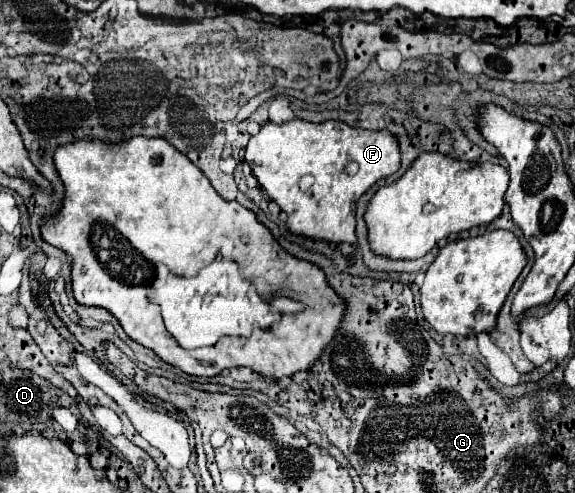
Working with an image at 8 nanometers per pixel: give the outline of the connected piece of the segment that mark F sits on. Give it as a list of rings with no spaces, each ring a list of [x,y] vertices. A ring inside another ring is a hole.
[[[292,119],[282,125],[268,121],[262,125],[258,135],[250,137],[244,161],[250,165],[254,177],[264,187],[268,197],[276,201],[284,213],[288,213],[288,227],[292,233],[314,239],[326,239],[332,243],[356,243],[356,201],[378,179],[388,177],[400,169],[398,141],[394,141],[390,133],[354,129],[342,121],[310,123],[302,119]]]

